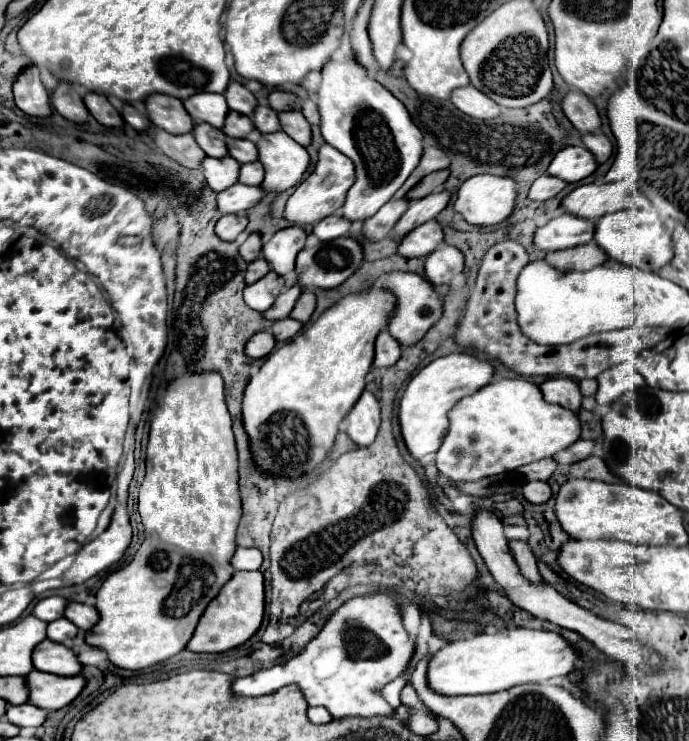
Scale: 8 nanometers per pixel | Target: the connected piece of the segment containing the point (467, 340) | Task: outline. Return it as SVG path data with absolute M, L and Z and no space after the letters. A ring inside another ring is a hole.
M505 240L493 244L481 266L471 290L469 302L463 310L463 318L455 328L455 342L461 346L471 346L475 350L485 352L489 358L503 362L513 372L523 376L567 376L567 378L597 378L599 372L611 368L611 364L629 364L633 368L633 358L639 356L641 341L638 331L645 331L645 326L633 324L629 328L595 332L587 338L575 340L567 346L541 346L529 340L517 321L515 297L517 293L517 279L519 272L529 264L529 254L525 248L513 240Z

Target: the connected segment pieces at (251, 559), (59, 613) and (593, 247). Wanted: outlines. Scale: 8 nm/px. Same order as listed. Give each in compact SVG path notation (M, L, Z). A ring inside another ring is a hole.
M237 548L231 564L235 570L259 570L263 564L263 554L257 548Z
M49 596L49 598L43 598L35 604L33 608L33 614L45 622L53 622L57 618L63 618L65 616L65 608L67 608L67 600L61 598L61 596Z
M583 244L583 246L575 246L575 248L567 248L567 250L559 250L559 252L549 252L545 256L547 264L551 264L555 270L591 270L599 264L603 264L607 260L607 256L603 254L603 250L595 244Z

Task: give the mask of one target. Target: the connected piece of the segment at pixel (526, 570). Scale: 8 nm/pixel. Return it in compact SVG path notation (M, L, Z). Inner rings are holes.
M511 540L509 548L511 548L515 562L519 564L519 572L523 572L523 576L527 576L527 580L531 580L533 584L543 584L543 578L537 570L537 560L535 560L531 548L527 546L527 542L525 540Z

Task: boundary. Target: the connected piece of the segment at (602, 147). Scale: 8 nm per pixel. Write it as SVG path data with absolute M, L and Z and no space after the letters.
M585 134L583 136L583 144L595 156L595 160L599 164L607 162L609 156L613 154L613 144L605 134Z

